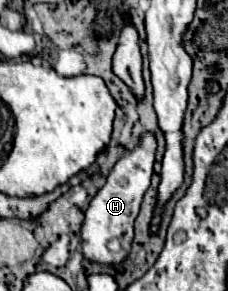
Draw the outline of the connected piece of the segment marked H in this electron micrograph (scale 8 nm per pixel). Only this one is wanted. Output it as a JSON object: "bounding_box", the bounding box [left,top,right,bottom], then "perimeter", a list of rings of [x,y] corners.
{"bounding_box":[80,134,156,266],"perimeter":[[[144,134],[138,146],[128,156],[116,162],[116,166],[108,174],[106,184],[92,198],[90,208],[86,210],[86,220],[80,230],[80,254],[92,264],[120,266],[128,258],[132,236],[134,236],[132,224],[134,224],[134,218],[138,216],[142,196],[150,186],[154,152],[156,152],[154,134]]]}

